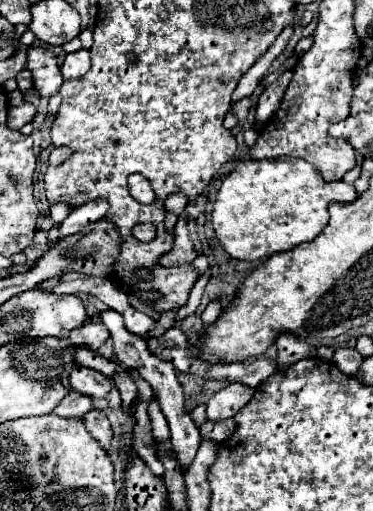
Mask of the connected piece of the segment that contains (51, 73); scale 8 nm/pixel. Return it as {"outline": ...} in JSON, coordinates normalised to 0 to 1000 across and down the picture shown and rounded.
{"outline":[[[94,88],[72,92],[72,135],[88,143],[88,164],[110,190],[131,194],[158,178],[169,151],[158,143],[153,112],[131,96]]]}

